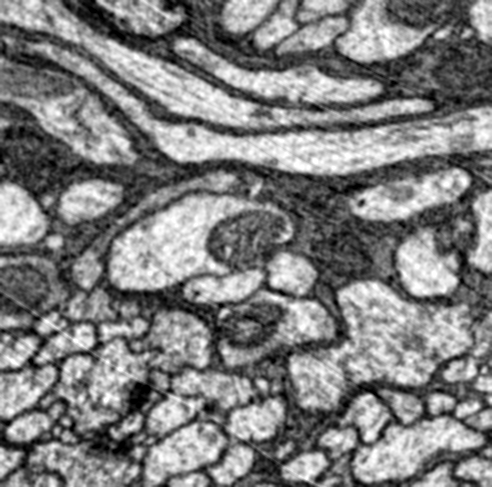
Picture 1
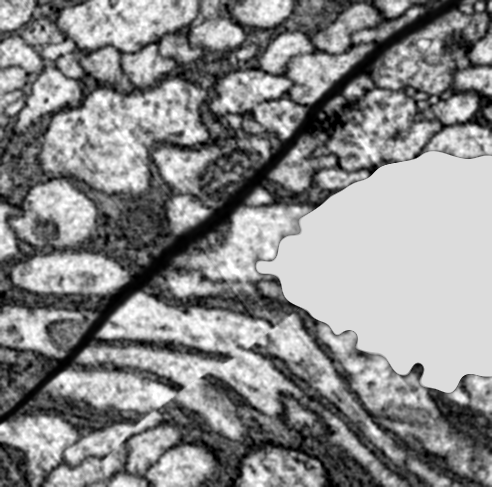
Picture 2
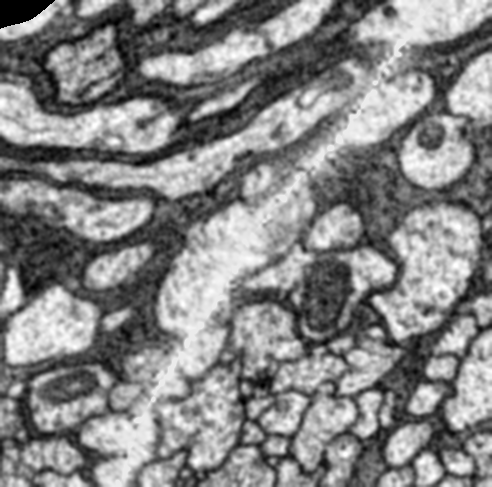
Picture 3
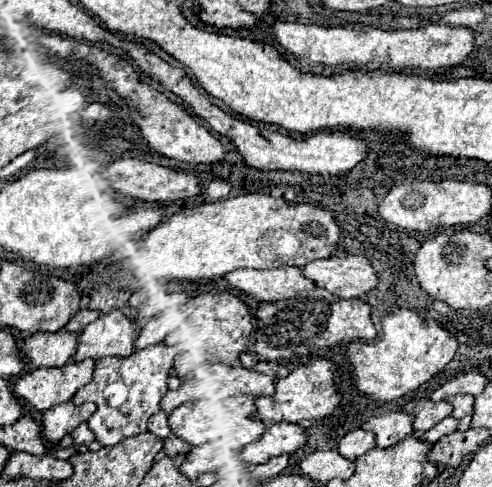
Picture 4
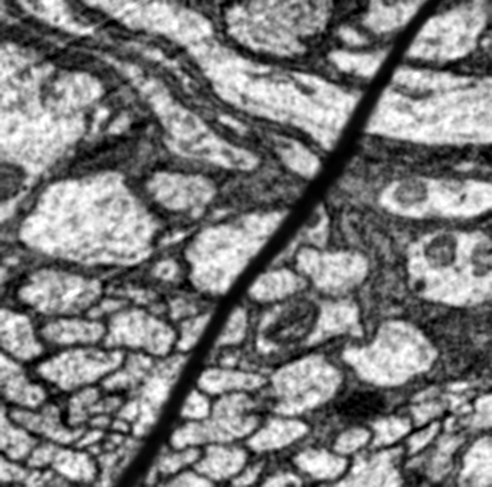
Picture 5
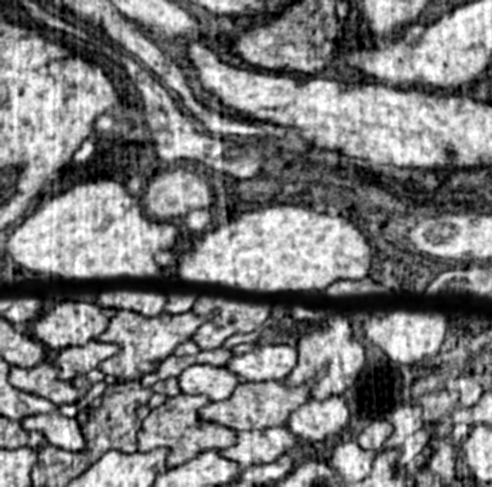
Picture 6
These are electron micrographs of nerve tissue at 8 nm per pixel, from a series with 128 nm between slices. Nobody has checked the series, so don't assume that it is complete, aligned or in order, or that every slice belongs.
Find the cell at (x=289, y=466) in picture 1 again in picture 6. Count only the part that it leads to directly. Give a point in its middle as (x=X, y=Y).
(x=351, y=462)

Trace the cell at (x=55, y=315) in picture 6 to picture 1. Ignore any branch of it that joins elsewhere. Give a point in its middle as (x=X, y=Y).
(x=2, y=397)

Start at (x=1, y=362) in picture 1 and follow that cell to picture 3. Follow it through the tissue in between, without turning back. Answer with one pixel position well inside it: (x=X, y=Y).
(x=102, y=436)

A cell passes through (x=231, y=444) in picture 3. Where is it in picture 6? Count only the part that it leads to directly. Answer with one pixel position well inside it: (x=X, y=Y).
(x=144, y=342)

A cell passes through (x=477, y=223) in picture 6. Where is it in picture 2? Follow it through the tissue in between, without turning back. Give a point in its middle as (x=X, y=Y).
(x=84, y=273)

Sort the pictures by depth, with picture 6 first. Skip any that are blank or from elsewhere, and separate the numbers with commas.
6, 5, 4, 3, 2, 1

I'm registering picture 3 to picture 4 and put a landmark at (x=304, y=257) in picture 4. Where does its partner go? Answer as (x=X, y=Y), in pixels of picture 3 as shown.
(x=307, y=222)

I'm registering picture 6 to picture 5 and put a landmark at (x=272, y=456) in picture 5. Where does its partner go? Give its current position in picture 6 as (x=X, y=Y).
(x=301, y=449)

